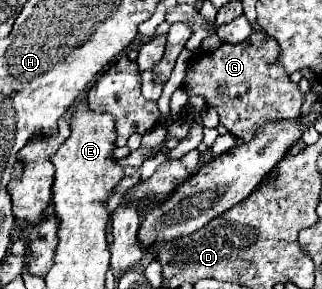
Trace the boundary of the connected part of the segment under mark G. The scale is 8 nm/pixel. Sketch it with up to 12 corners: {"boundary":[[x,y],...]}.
{"boundary":[[264,32],[194,54],[182,88],[232,136],[302,114]]}

